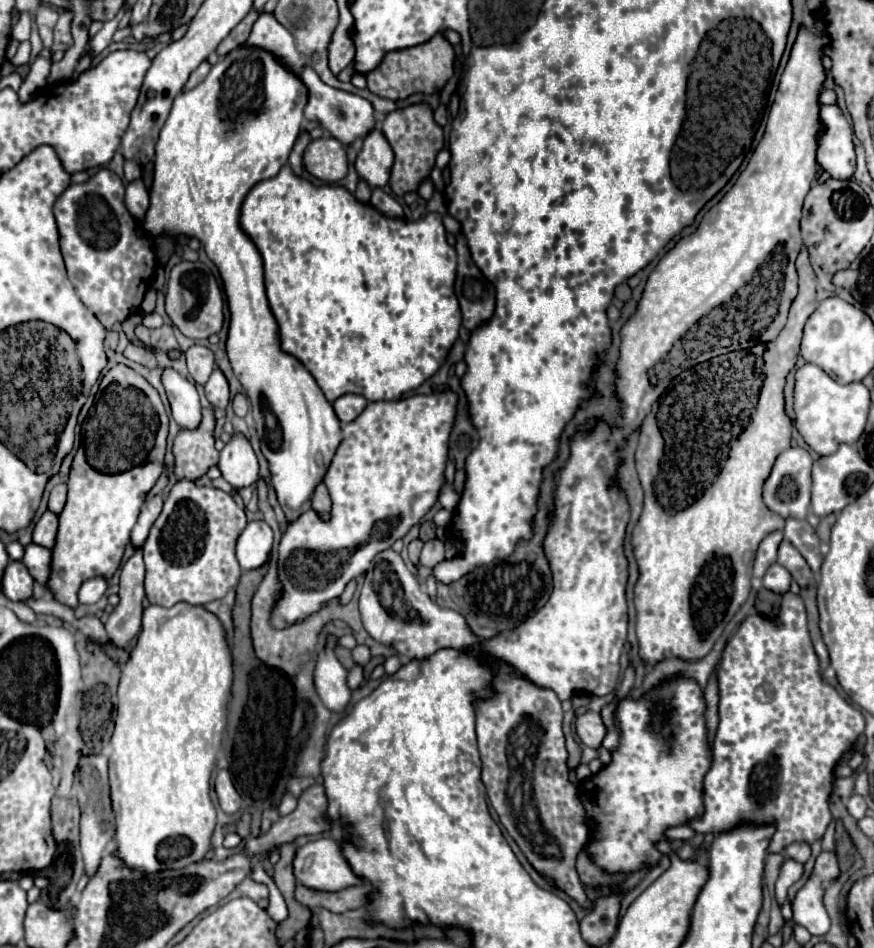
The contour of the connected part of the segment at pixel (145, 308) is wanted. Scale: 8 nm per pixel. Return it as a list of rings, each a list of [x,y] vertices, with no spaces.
[[[149,288],[150,290],[146,291],[147,294],[145,294],[144,299],[140,305],[140,311],[143,314],[150,314],[154,311],[156,306],[156,300],[157,300],[157,290],[154,290],[154,288]]]

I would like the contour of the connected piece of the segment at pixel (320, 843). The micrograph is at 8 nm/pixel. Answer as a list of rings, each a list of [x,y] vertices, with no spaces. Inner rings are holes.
[[[320,837],[302,845],[294,859],[294,873],[298,883],[318,891],[340,891],[362,883],[350,871],[332,837]]]

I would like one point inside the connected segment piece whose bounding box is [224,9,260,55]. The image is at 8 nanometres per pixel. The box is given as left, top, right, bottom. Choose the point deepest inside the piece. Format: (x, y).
(239, 34)

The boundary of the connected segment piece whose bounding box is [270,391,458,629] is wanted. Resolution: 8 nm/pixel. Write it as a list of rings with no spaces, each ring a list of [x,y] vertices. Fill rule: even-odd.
[[[452,391],[446,393],[434,393],[434,395],[412,395],[400,401],[378,401],[378,403],[368,403],[368,407],[364,409],[364,413],[360,413],[360,417],[356,417],[356,421],[350,421],[348,425],[342,427],[342,443],[336,449],[336,455],[324,475],[324,481],[328,481],[328,491],[330,491],[330,499],[332,499],[332,509],[330,509],[330,519],[322,519],[314,509],[308,509],[306,513],[302,513],[296,521],[288,523],[286,531],[282,533],[280,539],[280,547],[278,547],[278,581],[280,581],[280,593],[276,595],[276,601],[272,605],[272,613],[270,613],[270,625],[274,629],[286,629],[292,627],[296,623],[302,623],[304,619],[308,619],[310,615],[318,613],[326,603],[338,599],[342,595],[342,591],[346,589],[346,585],[356,579],[358,575],[366,573],[370,561],[380,553],[386,551],[396,539],[402,539],[412,525],[420,523],[420,519],[428,513],[428,509],[434,505],[440,487],[444,485],[444,467],[446,467],[446,459],[448,459],[448,437],[454,425],[454,415],[456,415],[456,401],[458,397]]]

